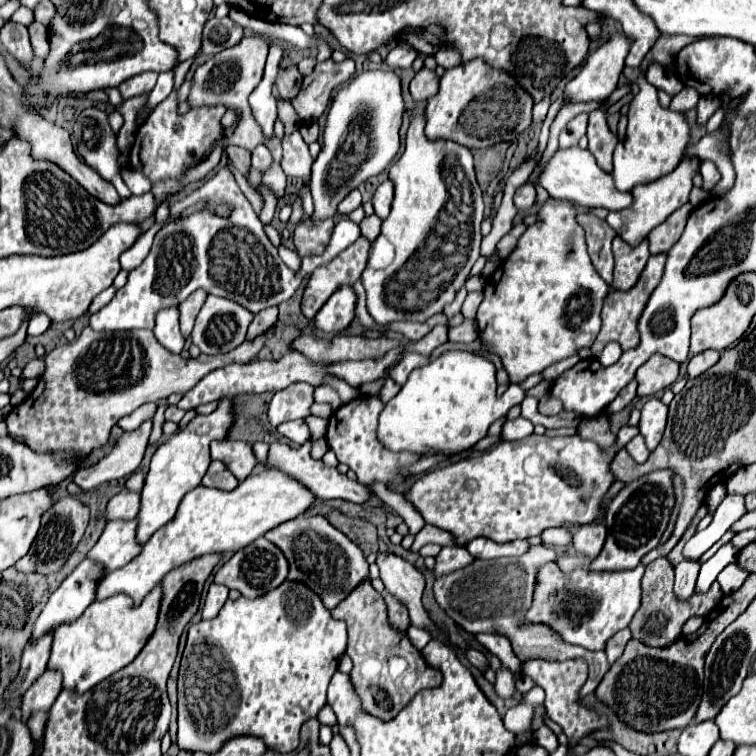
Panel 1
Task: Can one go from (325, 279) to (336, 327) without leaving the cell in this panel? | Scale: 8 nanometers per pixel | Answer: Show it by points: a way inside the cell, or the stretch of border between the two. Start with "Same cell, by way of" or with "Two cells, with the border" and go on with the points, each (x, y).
Two cells, with the border (313, 320), (316, 313), (319, 313), (320, 309), (324, 306), (324, 303), (340, 287), (353, 288)

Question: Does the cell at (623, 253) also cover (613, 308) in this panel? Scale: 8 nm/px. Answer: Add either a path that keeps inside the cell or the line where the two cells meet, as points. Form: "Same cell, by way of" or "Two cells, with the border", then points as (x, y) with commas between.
Two cells, with the border (611, 290), (631, 289), (639, 281), (640, 275), (643, 273), (644, 267), (646, 267), (648, 259), (651, 257), (651, 254)

